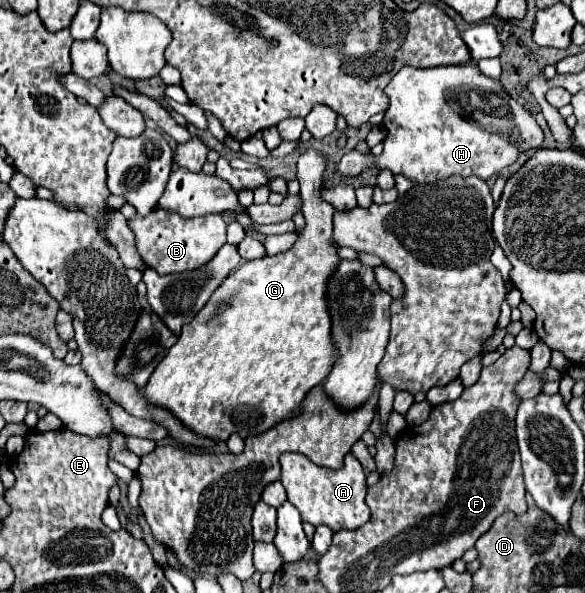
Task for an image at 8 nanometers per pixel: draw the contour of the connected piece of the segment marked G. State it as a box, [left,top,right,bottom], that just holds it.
[143,148,339,442]

